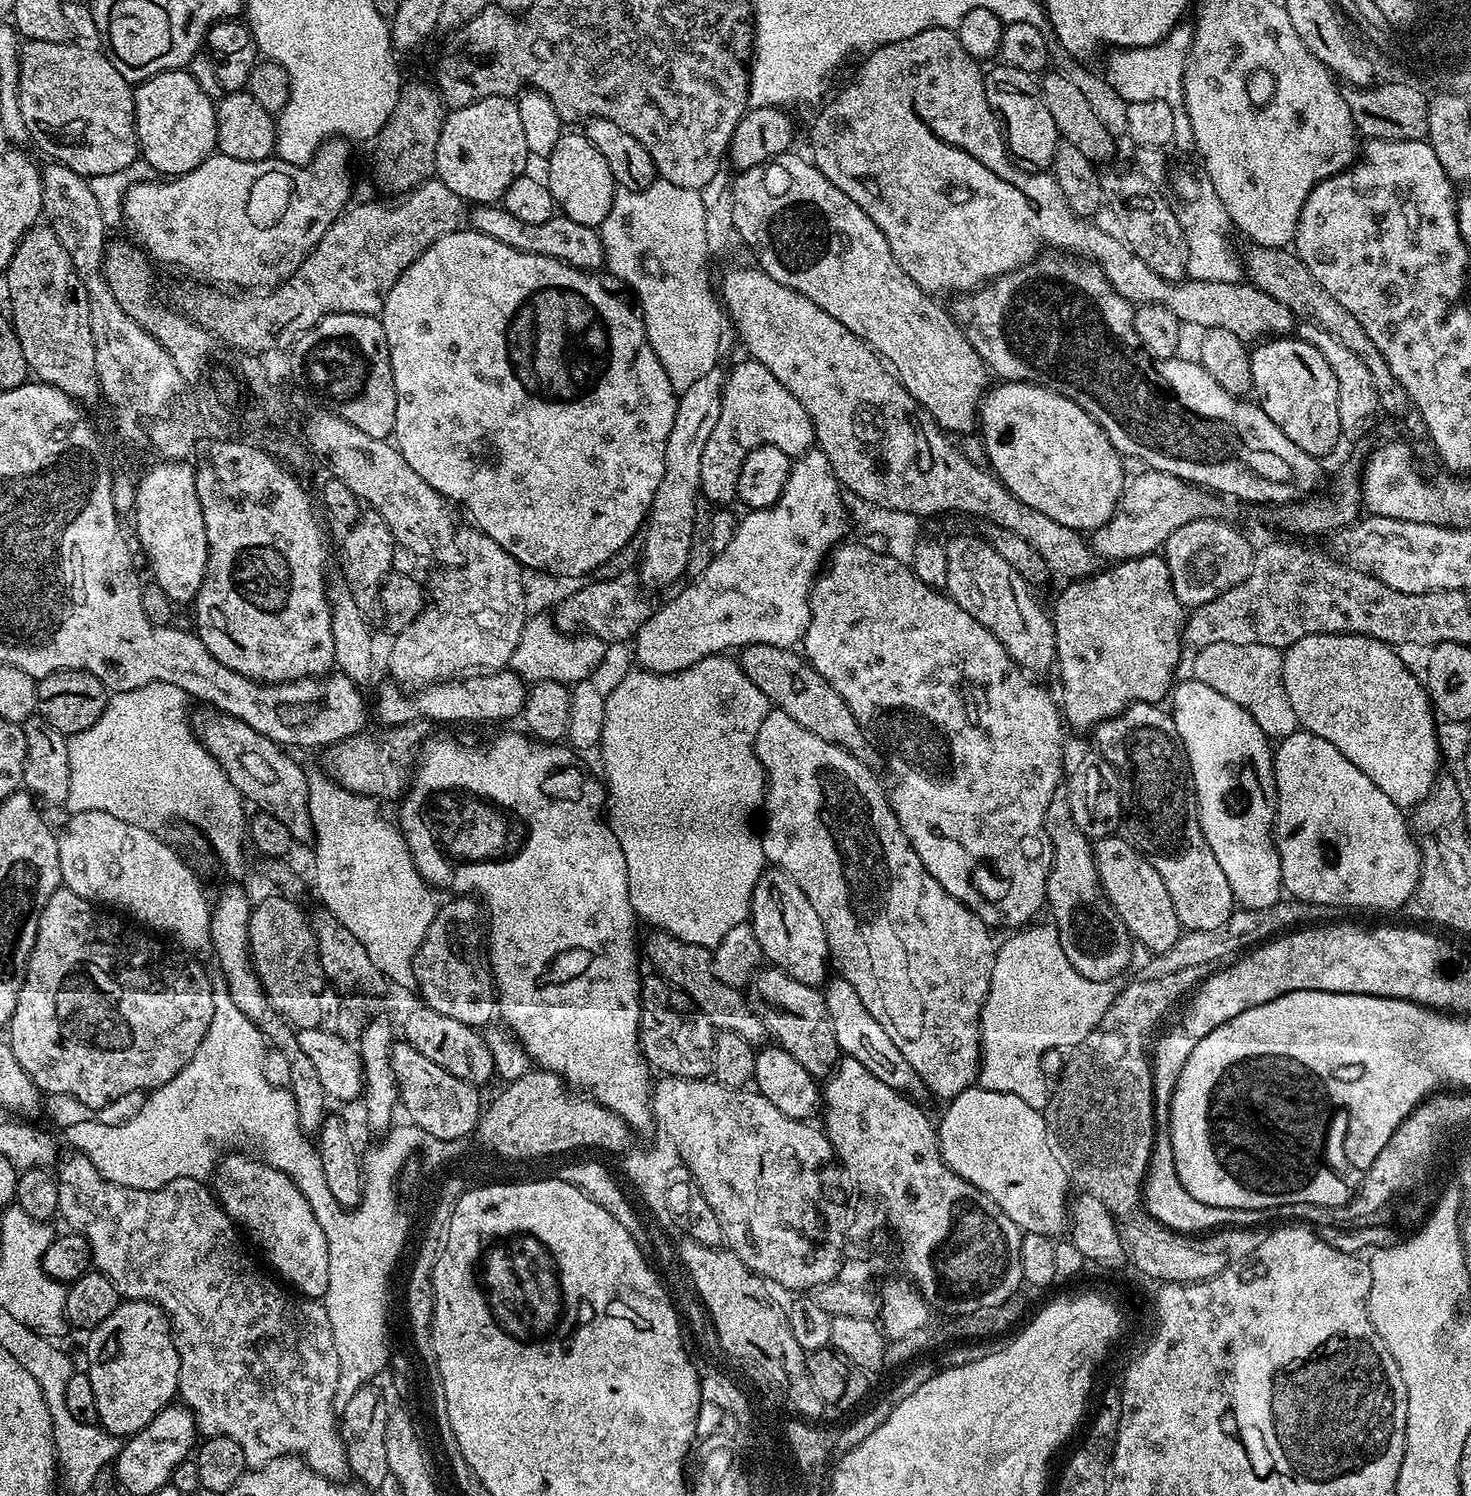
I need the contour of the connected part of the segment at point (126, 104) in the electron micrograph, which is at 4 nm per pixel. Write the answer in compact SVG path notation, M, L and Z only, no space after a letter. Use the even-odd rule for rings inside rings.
M29 40L20 46L20 105L22 122L26 122L28 140L36 143L57 164L64 164L78 175L88 178L117 173L139 159L136 134L135 91L131 81L122 78L107 55L80 42L38 42Z

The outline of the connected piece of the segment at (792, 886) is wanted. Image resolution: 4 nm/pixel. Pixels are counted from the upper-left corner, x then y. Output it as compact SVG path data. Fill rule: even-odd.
M779 866L765 867L764 873L758 878L752 895L750 923L758 938L758 946L764 951L764 960L772 963L776 968L781 968L787 979L813 986L823 985L829 979L830 953L826 930L822 930L822 918L814 914L814 906L810 906L810 898L802 894L798 882L794 882L794 878L790 878Z

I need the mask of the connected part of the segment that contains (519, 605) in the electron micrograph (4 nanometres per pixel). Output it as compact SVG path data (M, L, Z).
M475 534L468 540L468 553L464 556L464 565L461 568L448 568L445 572L440 572L432 580L432 592L430 588L430 603L425 606L412 624L406 626L402 631L395 633L392 644L392 657L388 660L388 668L392 671L392 676L396 680L424 680L420 682L439 682L455 677L457 674L467 673L469 670L500 670L511 661L514 650L522 638L524 623L530 618L529 610L526 606L526 596L523 593L523 578L525 569L513 558L494 538L483 534Z

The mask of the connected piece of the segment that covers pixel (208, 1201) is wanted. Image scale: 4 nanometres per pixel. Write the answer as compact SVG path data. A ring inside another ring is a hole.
M71 1154L64 1161L61 1159L60 1172L56 1181L58 1190L59 1215L69 1229L75 1230L88 1239L92 1251L92 1263L95 1271L106 1274L110 1282L118 1290L124 1300L151 1300L153 1304L160 1305L168 1314L172 1325L172 1337L180 1355L180 1390L179 1399L184 1407L192 1411L196 1426L201 1437L225 1436L234 1438L244 1455L244 1463L249 1469L263 1468L279 1456L299 1456L309 1468L329 1478L340 1478L346 1472L344 1446L338 1431L338 1413L334 1410L334 1390L338 1390L338 1350L334 1350L334 1334L330 1330L330 1318L326 1314L320 1300L301 1298L291 1291L283 1292L281 1285L275 1279L271 1280L266 1273L244 1253L240 1245L241 1233L237 1225L233 1224L229 1216L220 1207L220 1201L210 1191L209 1185L202 1180L194 1178L178 1178L170 1182L165 1188L158 1190L138 1190L118 1186L114 1182L104 1180L102 1174L82 1154Z

